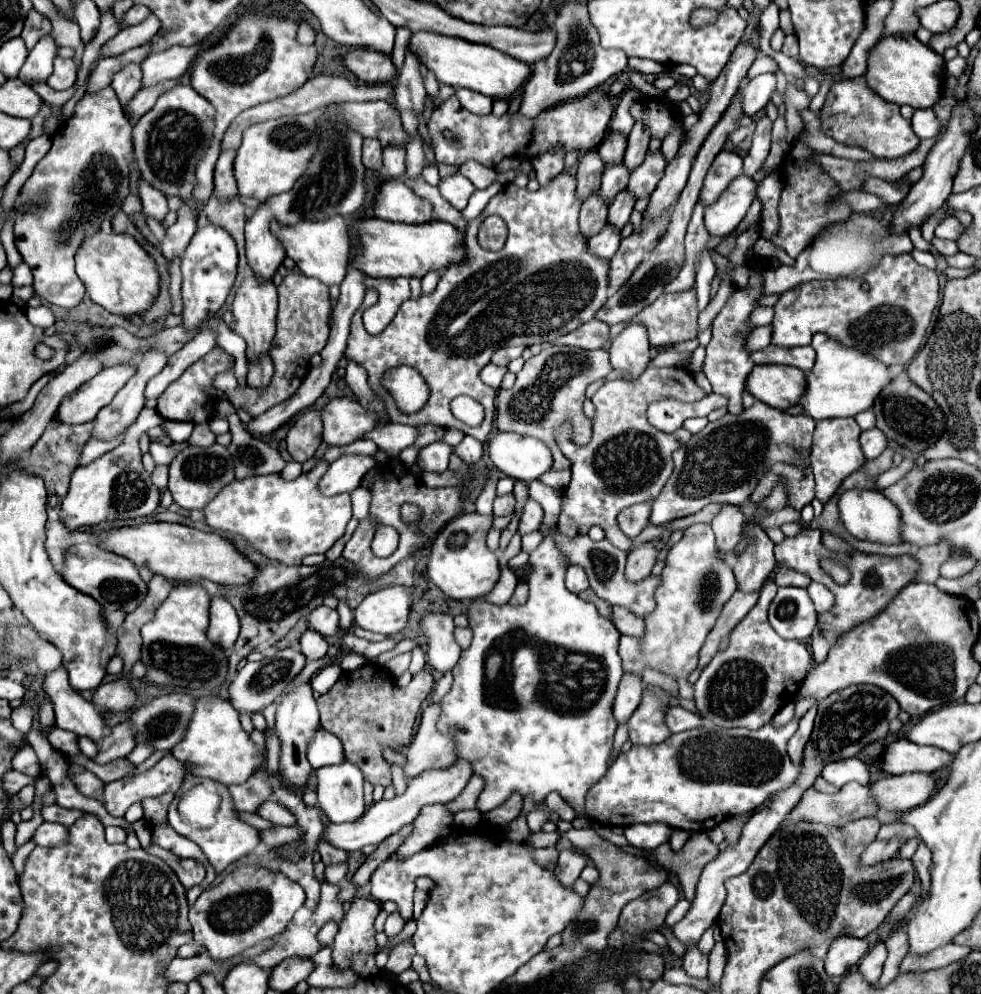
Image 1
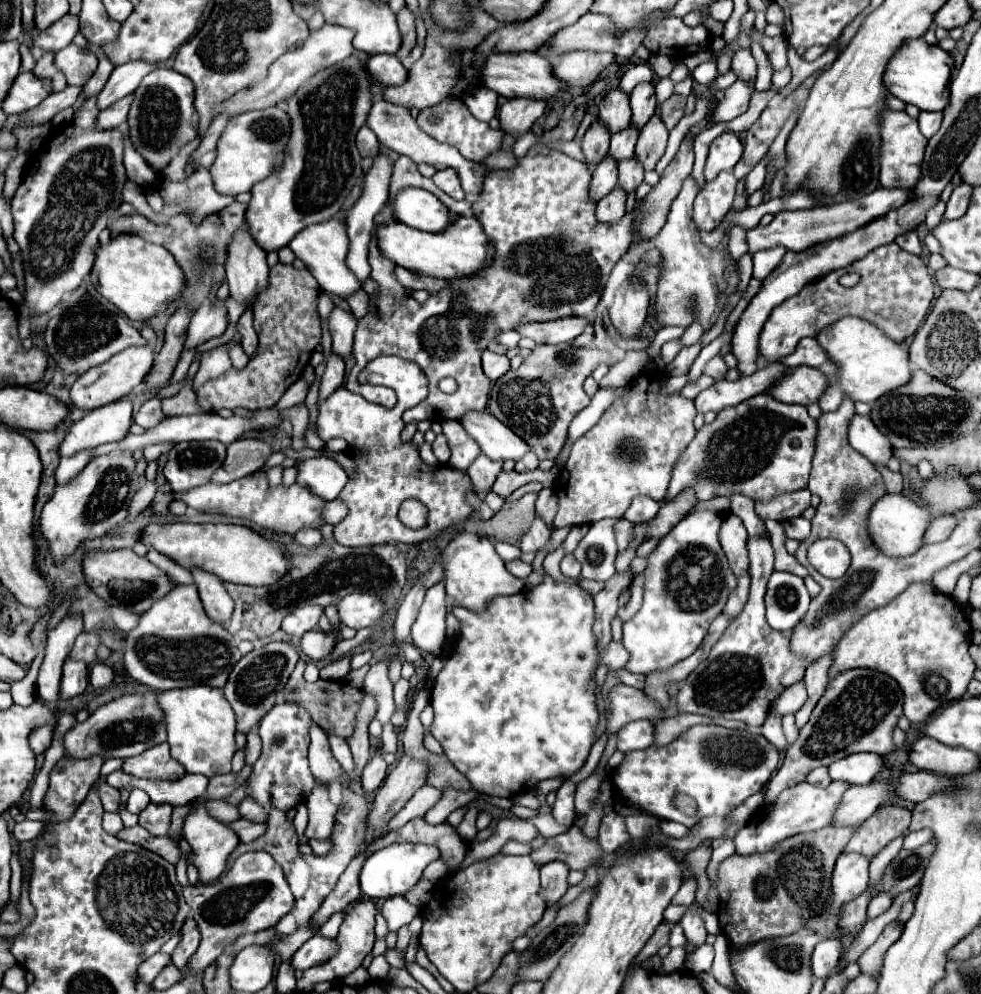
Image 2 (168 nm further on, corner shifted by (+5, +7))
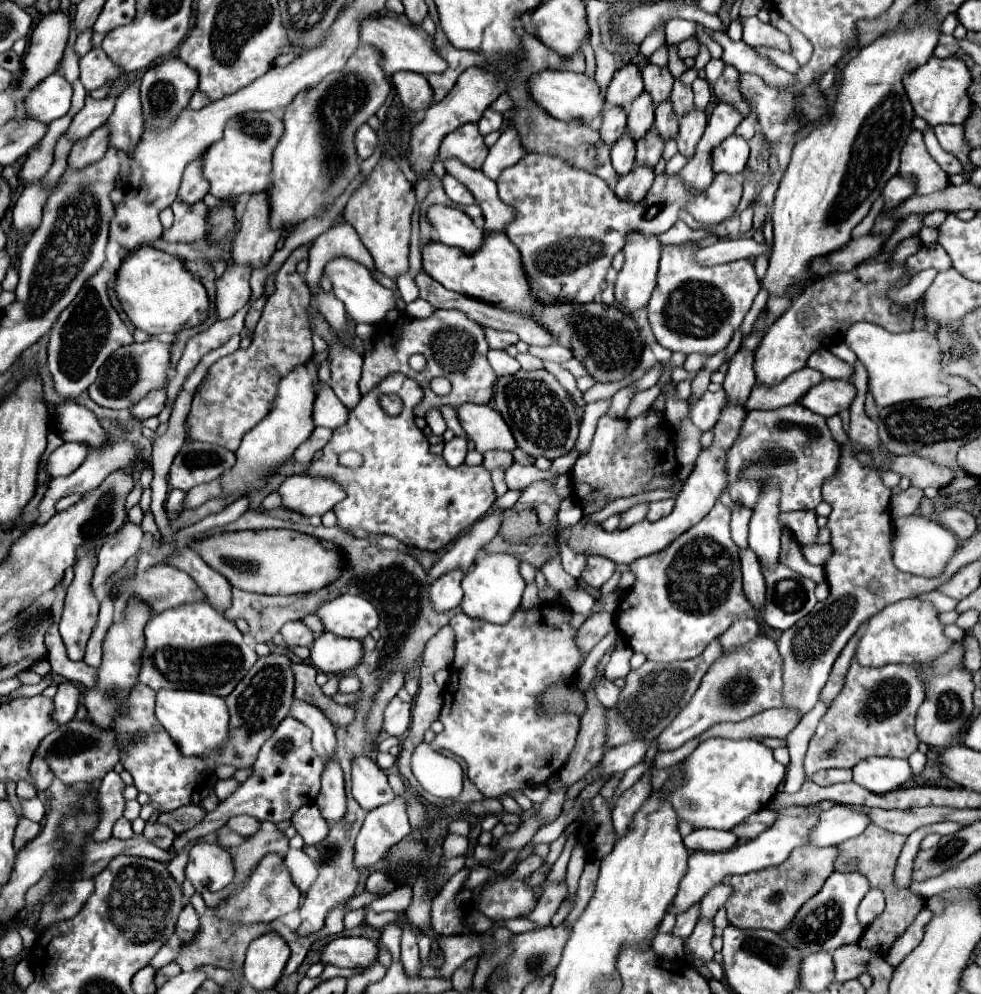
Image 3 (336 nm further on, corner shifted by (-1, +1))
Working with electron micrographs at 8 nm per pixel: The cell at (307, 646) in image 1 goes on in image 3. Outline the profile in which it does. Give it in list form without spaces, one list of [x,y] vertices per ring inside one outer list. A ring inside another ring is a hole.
[[[324,631],[310,649],[310,661],[324,673],[344,673],[358,665],[362,657],[362,643],[348,637],[338,637]]]

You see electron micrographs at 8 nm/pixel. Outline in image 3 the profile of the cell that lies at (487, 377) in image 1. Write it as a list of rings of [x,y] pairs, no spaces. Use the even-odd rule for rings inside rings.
[[[488,351],[488,361],[496,373],[496,377],[504,377],[504,375],[514,375],[520,369],[520,363],[510,357],[506,351]]]

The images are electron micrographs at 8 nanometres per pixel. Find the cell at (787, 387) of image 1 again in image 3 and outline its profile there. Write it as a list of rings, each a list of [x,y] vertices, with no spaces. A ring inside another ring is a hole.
[[[822,379],[818,385],[806,391],[798,403],[810,409],[812,413],[830,417],[830,415],[840,413],[842,409],[850,409],[854,395],[856,395],[856,387],[850,381]]]

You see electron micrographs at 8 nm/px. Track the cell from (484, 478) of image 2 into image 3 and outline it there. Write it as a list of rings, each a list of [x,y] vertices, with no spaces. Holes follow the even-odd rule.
[[[488,451],[488,453],[484,453],[482,467],[486,471],[494,471],[494,469],[504,469],[506,471],[506,469],[512,467],[512,463],[514,463],[512,453],[508,453],[508,451]]]

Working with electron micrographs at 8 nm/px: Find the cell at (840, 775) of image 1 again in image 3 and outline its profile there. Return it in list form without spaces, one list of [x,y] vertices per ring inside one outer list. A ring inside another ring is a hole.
[[[868,757],[862,759],[852,767],[854,783],[866,787],[872,793],[886,793],[892,789],[902,787],[912,769],[906,759],[892,759],[892,757]]]

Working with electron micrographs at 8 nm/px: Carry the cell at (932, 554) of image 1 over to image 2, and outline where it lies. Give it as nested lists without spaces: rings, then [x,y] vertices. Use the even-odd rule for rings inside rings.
[[[956,515],[934,519],[932,525],[930,525],[930,529],[926,531],[924,541],[926,543],[940,543],[940,541],[944,541],[946,537],[950,537],[950,533],[954,531],[954,525],[956,523],[958,523],[958,517]]]

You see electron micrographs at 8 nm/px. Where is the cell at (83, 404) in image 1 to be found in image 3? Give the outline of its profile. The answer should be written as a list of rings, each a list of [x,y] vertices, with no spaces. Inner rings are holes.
[[[146,341],[146,343],[132,343],[128,347],[120,347],[100,369],[98,379],[88,387],[88,395],[94,403],[108,409],[130,409],[134,407],[144,395],[156,387],[164,387],[168,381],[168,359],[170,349],[168,345]]]

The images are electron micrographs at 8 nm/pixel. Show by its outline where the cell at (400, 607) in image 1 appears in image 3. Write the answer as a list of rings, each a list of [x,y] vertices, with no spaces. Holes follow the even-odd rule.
[[[340,595],[324,607],[320,607],[318,617],[324,621],[324,627],[340,637],[364,639],[378,627],[378,611],[370,601],[356,595]]]

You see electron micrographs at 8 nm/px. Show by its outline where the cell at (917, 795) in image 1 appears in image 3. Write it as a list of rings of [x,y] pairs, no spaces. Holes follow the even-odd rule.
[[[834,805],[832,809],[822,811],[820,823],[816,831],[812,831],[810,843],[818,847],[840,845],[846,839],[858,837],[870,823],[870,817],[860,809],[852,805]]]

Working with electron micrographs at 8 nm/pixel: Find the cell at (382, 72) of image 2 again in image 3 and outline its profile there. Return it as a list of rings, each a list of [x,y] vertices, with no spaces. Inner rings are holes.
[[[398,71],[392,75],[392,85],[404,109],[408,111],[426,111],[432,103],[432,87],[426,77],[420,73]]]

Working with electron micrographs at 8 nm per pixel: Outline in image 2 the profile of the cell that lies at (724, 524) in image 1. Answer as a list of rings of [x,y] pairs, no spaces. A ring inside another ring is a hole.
[[[728,513],[722,521],[722,529],[720,529],[720,543],[722,549],[728,557],[728,563],[734,571],[736,577],[740,577],[742,573],[748,573],[748,549],[746,549],[746,527],[742,525],[742,521]]]

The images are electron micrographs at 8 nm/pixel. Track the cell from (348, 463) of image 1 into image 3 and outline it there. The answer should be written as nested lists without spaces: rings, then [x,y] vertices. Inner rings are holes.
[[[308,473],[288,477],[280,485],[278,493],[282,495],[284,507],[306,517],[322,515],[346,497],[346,491],[338,481],[328,477],[314,477]]]

